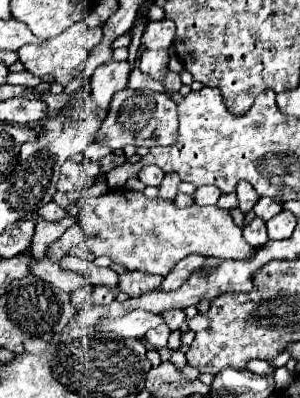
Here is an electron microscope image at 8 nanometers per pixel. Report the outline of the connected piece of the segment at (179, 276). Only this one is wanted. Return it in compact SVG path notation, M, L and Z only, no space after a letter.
M188 255L188 257L184 257L178 265L176 265L176 269L172 269L172 273L168 273L166 277L164 277L164 283L162 283L162 291L172 291L172 289L178 289L190 275L192 275L192 271L196 271L200 265L204 265L204 261L206 261L206 257L204 255Z

